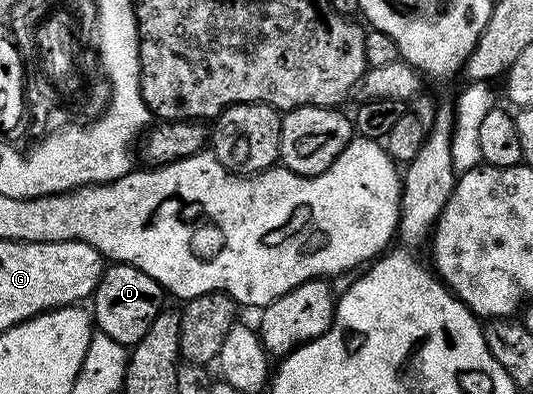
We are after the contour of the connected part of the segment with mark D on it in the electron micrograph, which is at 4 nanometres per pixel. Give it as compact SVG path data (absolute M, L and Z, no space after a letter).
M111 263L103 271L100 282L92 297L92 319L97 331L116 342L133 346L148 334L148 326L156 322L156 314L164 310L162 304L164 289L160 287L144 270L136 270L136 266Z

